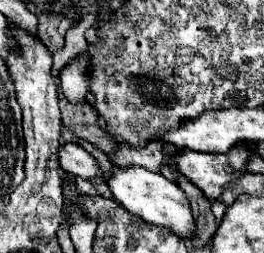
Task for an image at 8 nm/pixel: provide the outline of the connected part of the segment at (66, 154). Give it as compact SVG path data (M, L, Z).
M65 142L59 148L59 166L69 174L81 176L85 180L93 180L101 172L97 160L79 144L73 144L73 142Z

